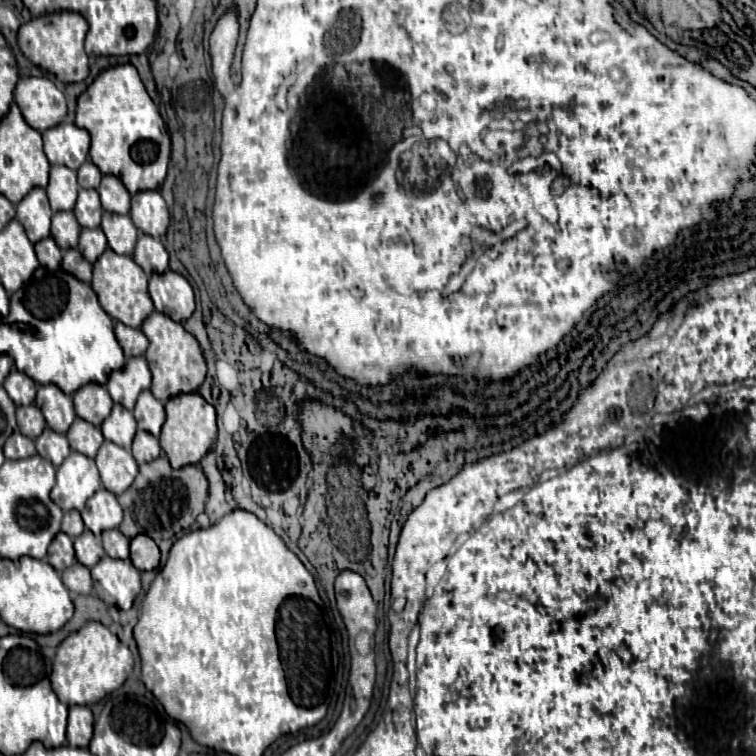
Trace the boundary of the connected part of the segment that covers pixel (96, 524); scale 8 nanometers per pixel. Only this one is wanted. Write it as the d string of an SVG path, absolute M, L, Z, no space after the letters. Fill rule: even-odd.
M104 487L98 489L86 503L82 511L84 525L100 537L102 531L106 529L116 529L122 523L122 507L118 503L118 497Z

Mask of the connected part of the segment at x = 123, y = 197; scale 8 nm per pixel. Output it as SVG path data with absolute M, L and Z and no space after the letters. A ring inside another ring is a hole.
M114 175L102 177L102 185L100 185L98 193L100 193L104 211L120 213L120 215L130 213L130 193L126 191L126 187L120 179L114 179Z

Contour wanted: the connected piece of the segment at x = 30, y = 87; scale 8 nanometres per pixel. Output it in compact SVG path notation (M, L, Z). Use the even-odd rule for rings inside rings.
M48 77L20 79L14 91L14 101L20 107L26 123L40 133L60 125L68 115L62 91L58 91Z

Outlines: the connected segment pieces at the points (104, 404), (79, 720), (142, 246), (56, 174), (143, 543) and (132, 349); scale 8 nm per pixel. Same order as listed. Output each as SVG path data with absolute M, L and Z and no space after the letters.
M88 383L86 387L82 387L82 391L76 391L72 401L76 407L76 415L92 423L94 427L102 425L102 421L110 415L114 405L106 387L98 383Z
M70 707L68 715L68 743L70 747L88 747L92 739L94 715L88 707Z
M140 235L132 259L144 269L144 273L148 277L152 273L164 273L168 269L168 251L166 251L166 247L150 235Z
M52 167L50 183L46 187L52 211L70 211L78 197L78 179L76 173L68 167Z
M136 535L130 541L130 559L138 571L152 571L160 565L160 549L148 535Z
M116 323L114 325L114 333L116 333L116 339L122 345L122 349L124 349L124 353L126 353L128 359L146 353L148 339L146 339L146 335L140 329L128 327L124 323Z

